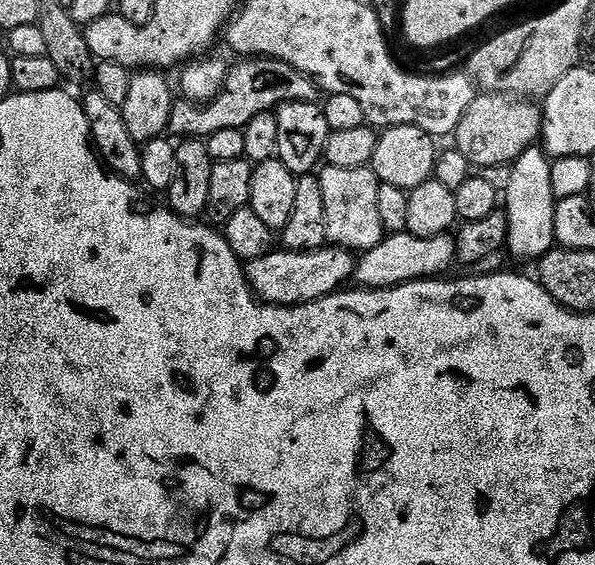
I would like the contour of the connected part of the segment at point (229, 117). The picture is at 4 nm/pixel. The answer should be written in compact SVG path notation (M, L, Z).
M274 57L243 59L240 65L227 75L227 88L207 105L194 105L186 99L176 100L171 112L170 132L179 139L210 139L218 133L242 131L257 115L278 110L289 101L315 103L320 100L321 90L310 77L299 73L292 65L276 61Z

